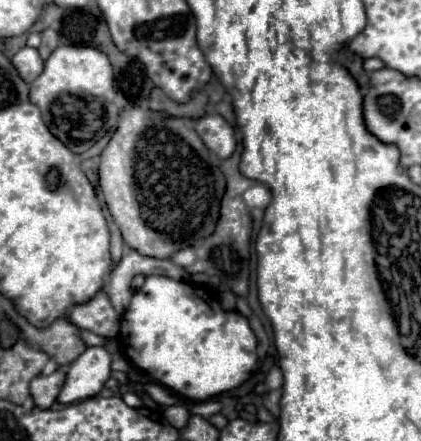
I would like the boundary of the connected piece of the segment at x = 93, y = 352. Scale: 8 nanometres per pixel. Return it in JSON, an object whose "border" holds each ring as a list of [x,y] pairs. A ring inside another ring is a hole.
{"border":[[[103,346],[87,348],[67,368],[67,380],[59,392],[57,402],[73,404],[101,392],[111,374],[111,354]]]}

